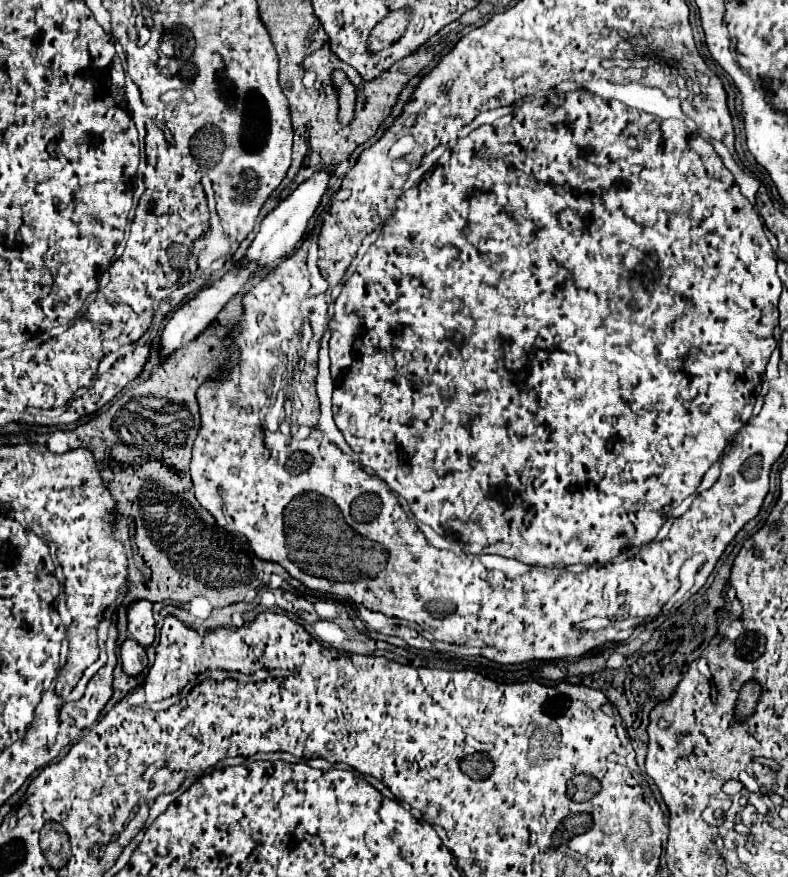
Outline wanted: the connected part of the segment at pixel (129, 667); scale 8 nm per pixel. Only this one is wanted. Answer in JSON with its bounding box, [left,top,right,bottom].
[121,638,147,676]

